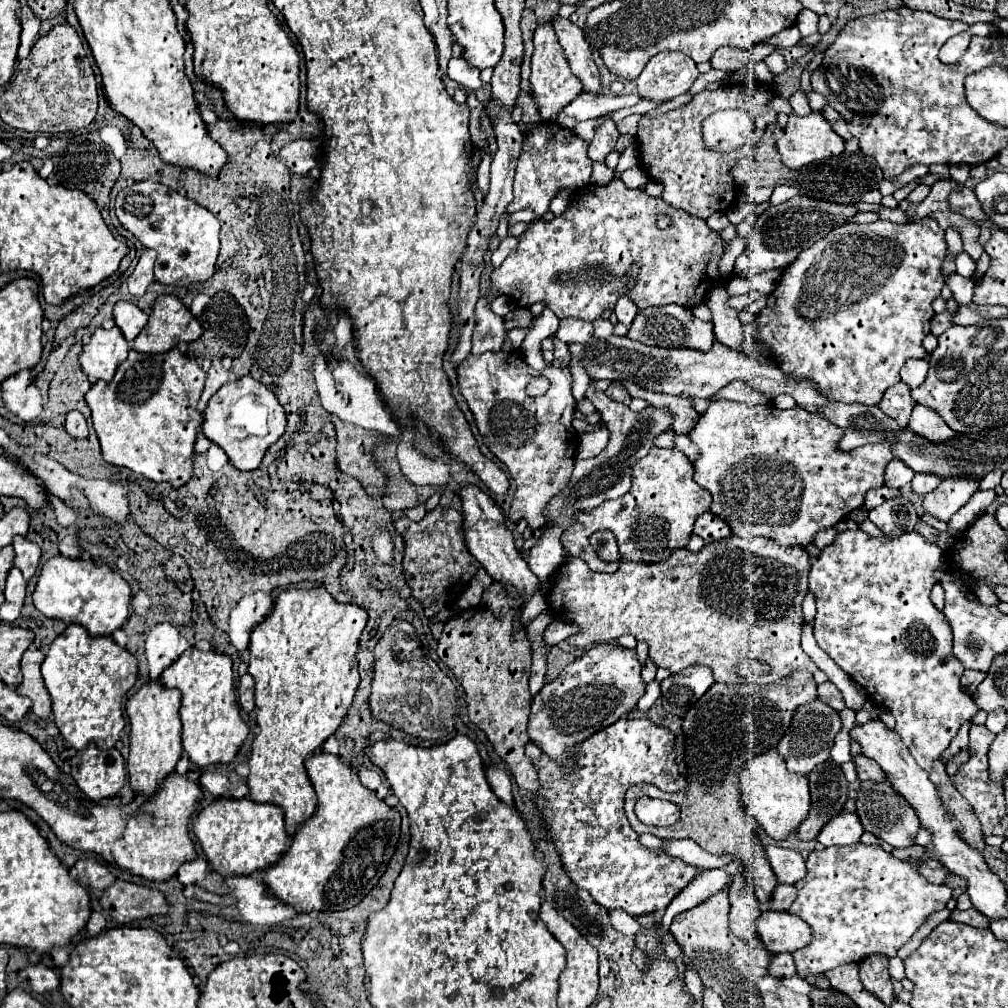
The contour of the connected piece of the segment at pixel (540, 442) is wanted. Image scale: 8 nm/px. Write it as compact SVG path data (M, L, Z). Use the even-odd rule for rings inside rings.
M483 353L483 355L469 355L459 367L457 367L457 381L459 391L465 397L479 433L485 439L485 445L491 449L491 453L507 467L511 477L517 483L515 501L509 511L509 519L517 523L519 519L527 519L531 529L539 529L545 525L545 507L547 503L563 491L567 485L567 479L571 477L573 465L575 465L575 447L579 443L579 433L573 429L573 413L575 413L575 399L571 395L571 369L559 369L555 365L549 365L543 371L531 369L523 357L517 357L517 353ZM533 377L545 377L551 385L541 397L529 397L527 385Z

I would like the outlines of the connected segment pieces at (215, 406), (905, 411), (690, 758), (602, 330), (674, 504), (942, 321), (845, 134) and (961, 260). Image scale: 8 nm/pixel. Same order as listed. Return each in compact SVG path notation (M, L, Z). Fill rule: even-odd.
M241 377L225 383L211 399L205 409L205 421L201 425L205 437L219 445L229 461L239 471L255 471L271 443L275 443L285 433L285 411L277 397L259 381L251 377Z
M899 383L899 385L893 385L893 387L889 387L887 391L885 391L885 395L883 395L883 399L879 401L879 409L887 415L887 417L891 417L891 419L895 419L897 423L899 423L899 427L907 427L907 423L909 423L909 415L911 415L911 411L913 411L913 399L911 399L911 389L909 387L905 387L903 383Z
M793 671L781 681L771 685L725 685L715 683L703 699L699 699L683 719L683 731L687 737L685 763L689 769L689 787L679 793L659 791L655 785L633 785L625 795L625 815L637 833L651 833L661 839L693 839L705 851L713 855L731 853L735 861L743 861L749 867L755 895L761 903L769 903L775 891L775 875L765 859L761 841L755 837L755 829L747 823L747 813L739 793L739 773L743 765L755 755L777 747L785 735L795 707L813 701L817 697L817 683L809 671ZM639 797L659 797L673 801L681 809L681 817L671 827L645 827L637 823L635 803Z
M595 319L593 327L595 327L595 333L593 333L595 339L606 339L613 333L611 321L605 321L605 319Z
M651 447L649 455L639 459L633 467L633 485L619 499L611 499L595 507L593 511L579 511L574 516L574 523L563 531L561 541L573 557L581 557L593 571L615 573L617 565L601 561L589 545L589 537L598 530L615 533L619 543L619 555L623 561L635 563L661 563L671 557L667 549L687 547L695 519L709 511L711 495L707 489L699 487L693 481L693 465L679 449L659 449ZM661 515L661 517L657 517Z
M949 299L945 313L935 315L935 317L931 319L931 333L933 333L935 337L941 335L945 329L949 329L949 327L953 325L953 323L951 323L951 317L953 317L955 311L957 311L957 303L955 303L955 299Z
M835 111L835 117L833 117L833 121L831 121L831 127L847 141L847 139L851 139L853 135L849 133L849 129L847 129L847 123L845 123L845 119L841 119L841 115Z
M965 251L955 259L955 263L957 263L957 273L959 273L959 275L963 275L963 277L971 277L971 275L973 275L973 271L975 271L975 261L973 261Z

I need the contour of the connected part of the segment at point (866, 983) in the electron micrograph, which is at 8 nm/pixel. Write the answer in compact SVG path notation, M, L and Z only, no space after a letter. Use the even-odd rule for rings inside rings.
M869 955L859 963L859 977L863 987L881 999L885 1007L891 1007L895 995L893 995L893 983L887 971L887 957L885 955Z

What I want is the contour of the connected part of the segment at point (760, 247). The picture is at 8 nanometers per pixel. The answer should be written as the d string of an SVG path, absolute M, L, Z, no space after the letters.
M797 195L781 205L769 207L763 215L759 215L753 231L745 239L745 251L737 257L735 263L735 275L743 275L751 279L757 273L771 271L777 267L787 267L791 261L797 259L797 255L823 239L829 231L835 227L841 227L849 223L851 217L857 215L855 205L839 205L825 199L813 199L807 195Z

